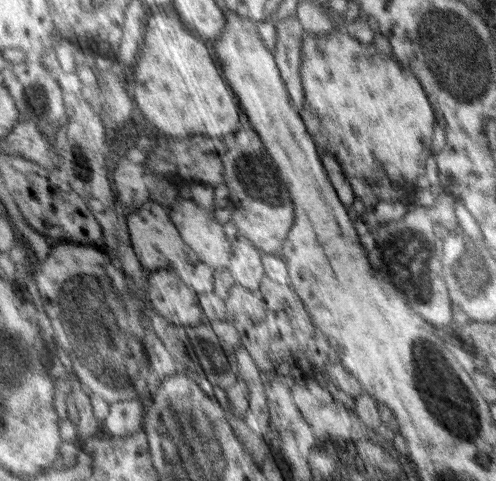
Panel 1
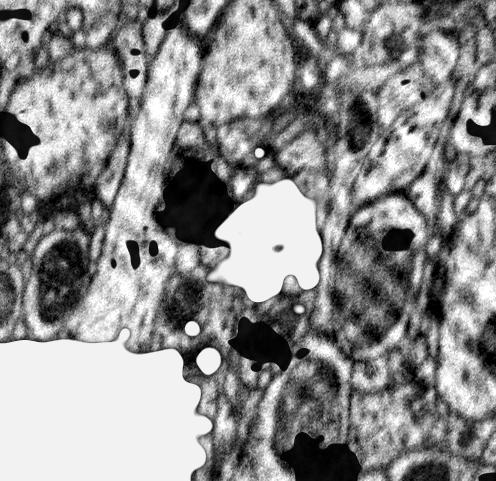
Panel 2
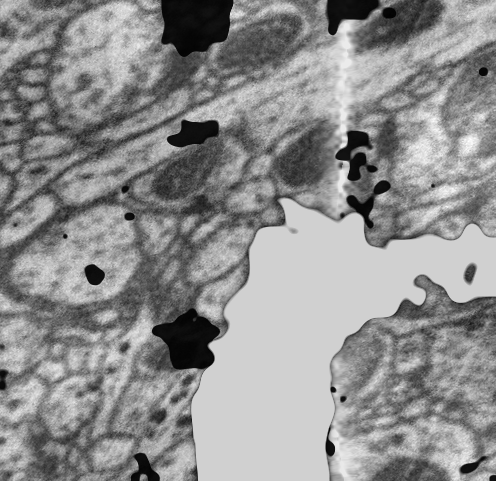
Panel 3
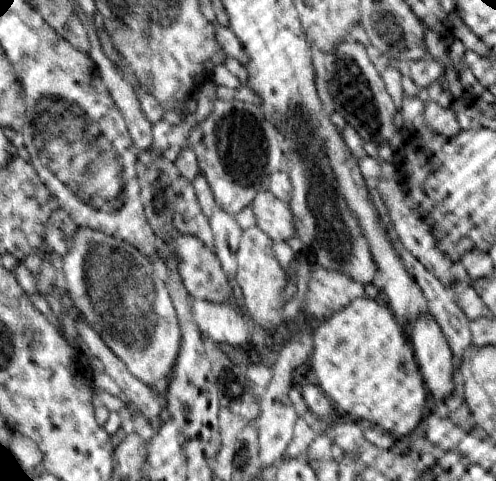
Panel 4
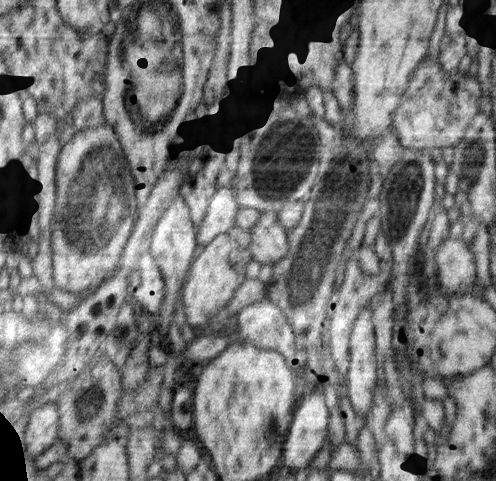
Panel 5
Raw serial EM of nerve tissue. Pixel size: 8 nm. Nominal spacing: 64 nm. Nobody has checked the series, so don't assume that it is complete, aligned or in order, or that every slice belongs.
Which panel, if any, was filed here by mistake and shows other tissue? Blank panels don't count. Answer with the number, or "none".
none

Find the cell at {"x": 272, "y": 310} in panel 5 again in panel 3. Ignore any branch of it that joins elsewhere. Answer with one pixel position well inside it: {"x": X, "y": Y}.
{"x": 157, "y": 232}

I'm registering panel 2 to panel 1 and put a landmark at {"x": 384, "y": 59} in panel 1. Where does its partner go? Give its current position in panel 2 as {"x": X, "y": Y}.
{"x": 42, "y": 78}

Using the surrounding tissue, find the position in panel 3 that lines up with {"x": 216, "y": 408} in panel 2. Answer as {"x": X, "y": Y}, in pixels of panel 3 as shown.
{"x": 420, "y": 191}

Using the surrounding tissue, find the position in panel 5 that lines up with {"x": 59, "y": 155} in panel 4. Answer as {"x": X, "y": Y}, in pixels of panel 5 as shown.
{"x": 135, "y": 52}

